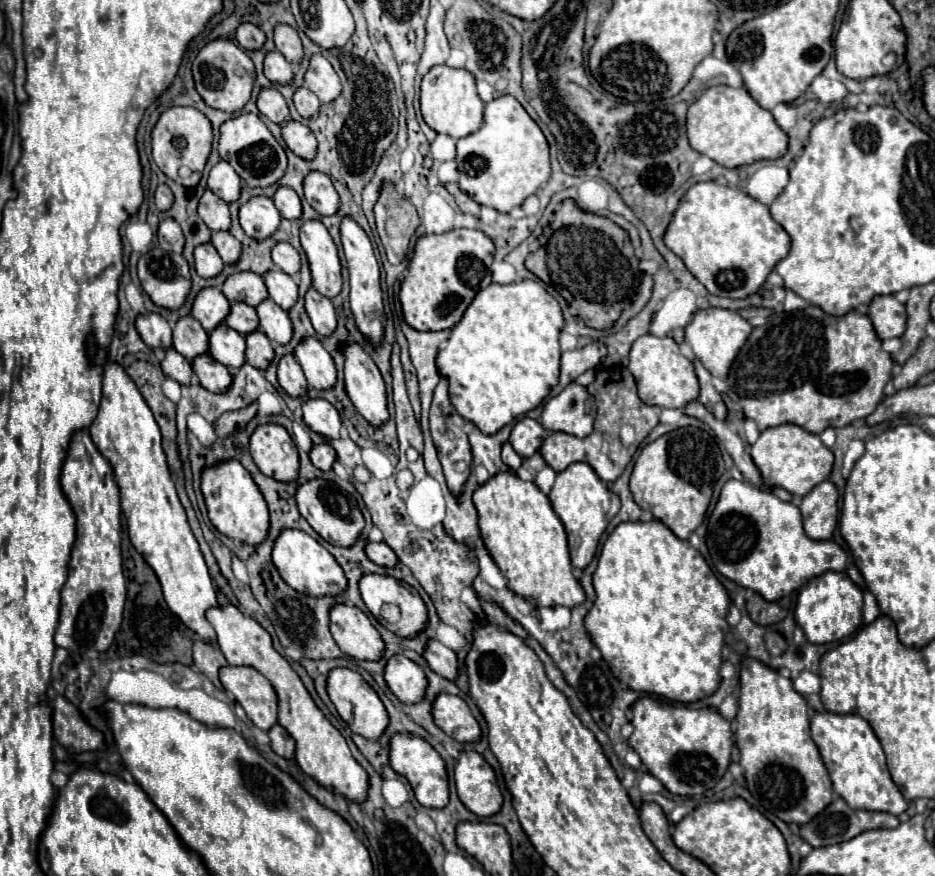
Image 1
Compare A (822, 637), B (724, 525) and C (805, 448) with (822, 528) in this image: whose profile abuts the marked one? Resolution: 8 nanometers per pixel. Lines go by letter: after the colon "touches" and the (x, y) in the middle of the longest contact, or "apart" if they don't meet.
A: apart
B: touches (804, 530)
C: touches (813, 487)

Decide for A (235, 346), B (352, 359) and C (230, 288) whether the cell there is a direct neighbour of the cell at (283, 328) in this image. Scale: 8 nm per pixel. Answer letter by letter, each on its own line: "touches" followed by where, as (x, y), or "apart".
A: apart
B: apart
C: touches (261, 300)

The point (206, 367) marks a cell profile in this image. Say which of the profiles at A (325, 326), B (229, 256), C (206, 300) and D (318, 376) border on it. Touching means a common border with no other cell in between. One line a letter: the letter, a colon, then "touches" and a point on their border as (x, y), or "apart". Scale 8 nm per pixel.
A: apart
B: apart
C: apart
D: apart

